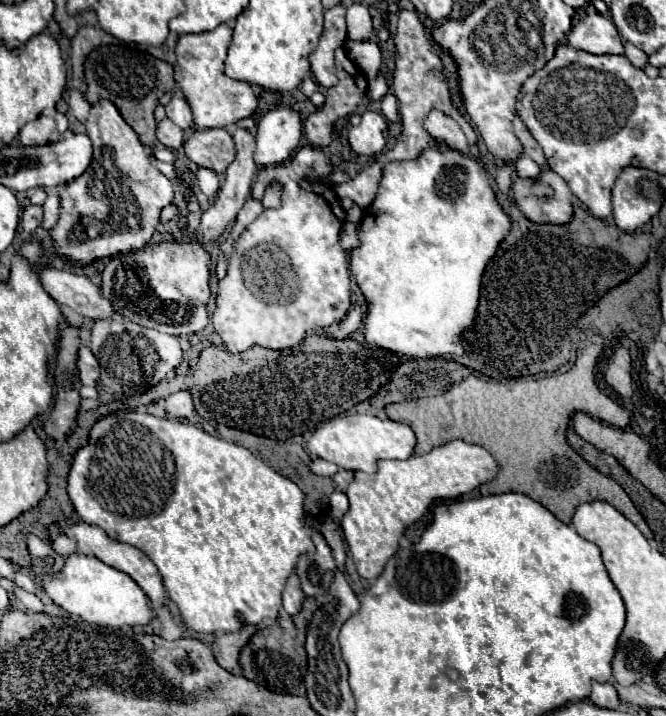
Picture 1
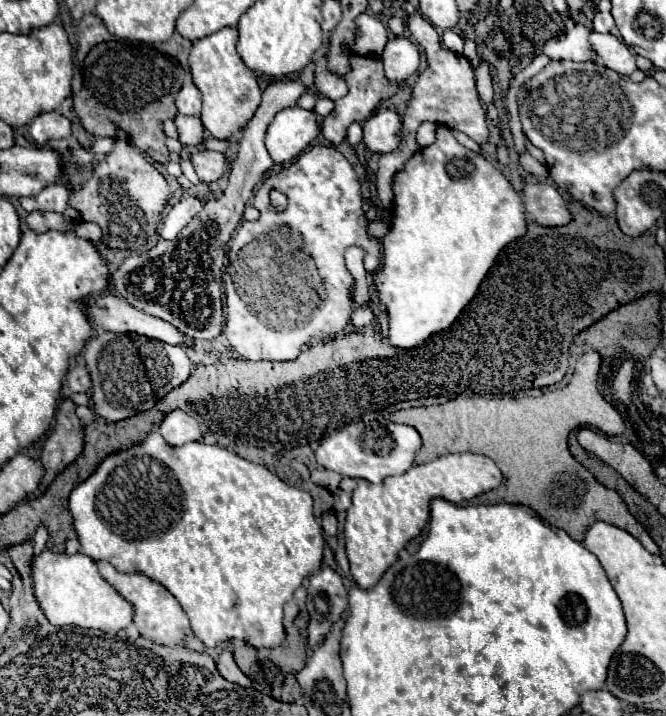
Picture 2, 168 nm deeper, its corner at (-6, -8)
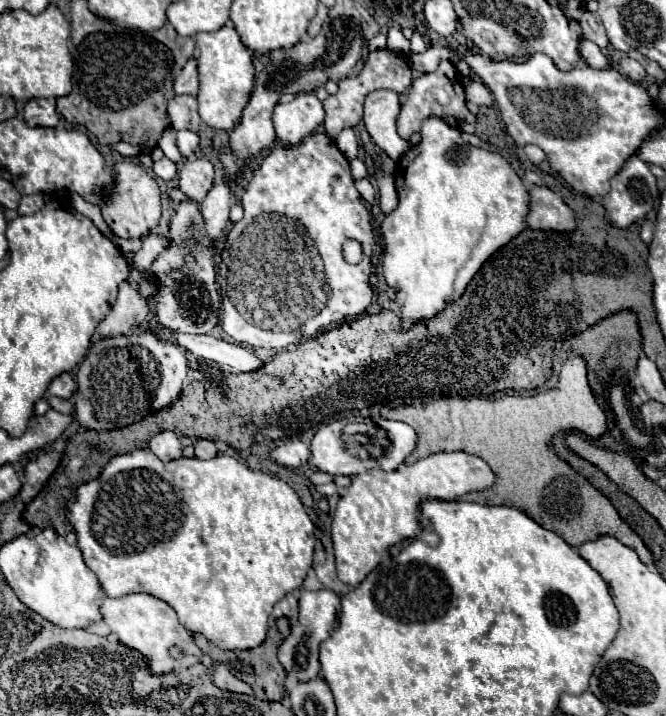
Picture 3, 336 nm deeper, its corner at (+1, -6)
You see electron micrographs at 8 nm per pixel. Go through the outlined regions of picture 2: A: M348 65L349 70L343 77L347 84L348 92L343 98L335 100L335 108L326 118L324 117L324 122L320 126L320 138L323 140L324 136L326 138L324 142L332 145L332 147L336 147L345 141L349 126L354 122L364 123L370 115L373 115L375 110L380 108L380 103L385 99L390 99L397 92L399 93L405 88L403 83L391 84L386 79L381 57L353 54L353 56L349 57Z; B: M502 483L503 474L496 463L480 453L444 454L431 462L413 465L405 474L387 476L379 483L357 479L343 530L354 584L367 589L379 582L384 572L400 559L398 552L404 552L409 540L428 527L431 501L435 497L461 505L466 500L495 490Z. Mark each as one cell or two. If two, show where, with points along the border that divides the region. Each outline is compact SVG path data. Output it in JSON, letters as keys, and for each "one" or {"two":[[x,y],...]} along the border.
{"A":"one","B":"one"}

